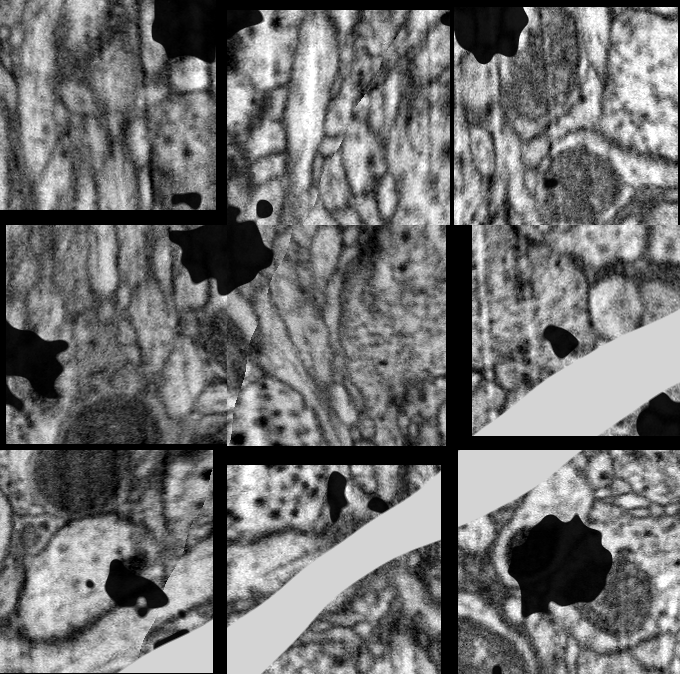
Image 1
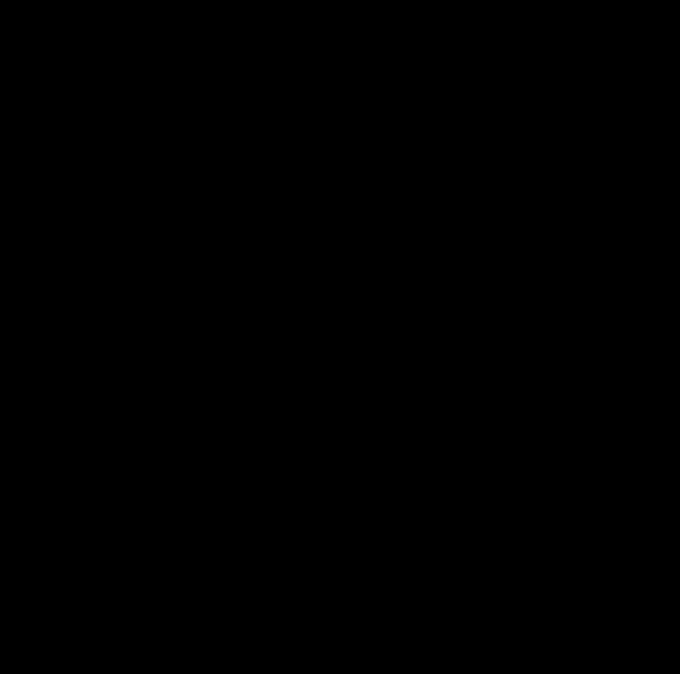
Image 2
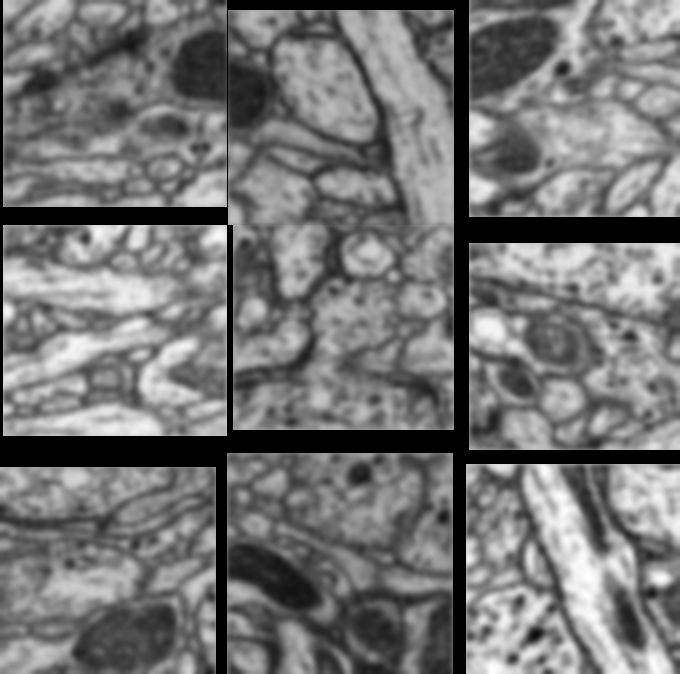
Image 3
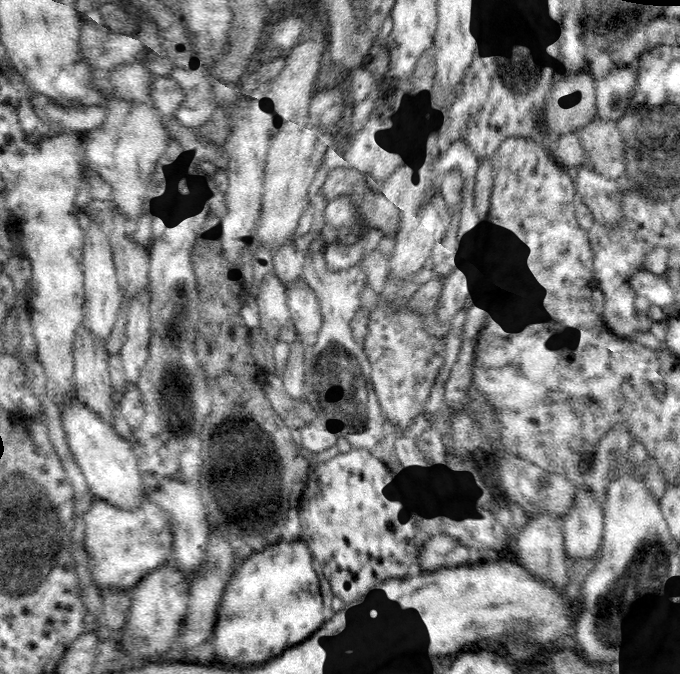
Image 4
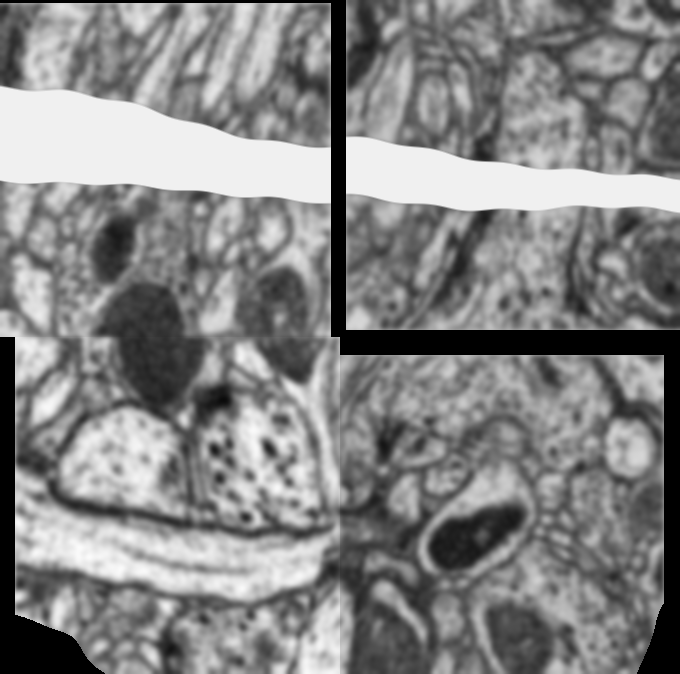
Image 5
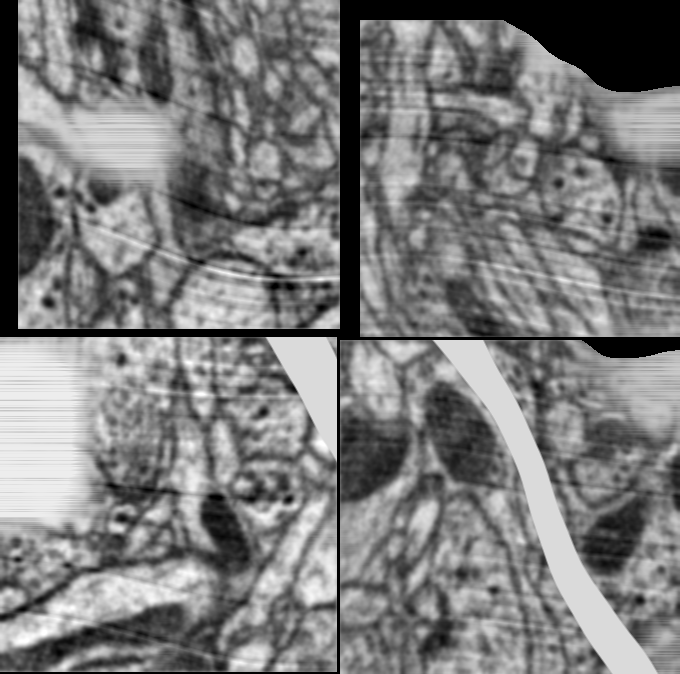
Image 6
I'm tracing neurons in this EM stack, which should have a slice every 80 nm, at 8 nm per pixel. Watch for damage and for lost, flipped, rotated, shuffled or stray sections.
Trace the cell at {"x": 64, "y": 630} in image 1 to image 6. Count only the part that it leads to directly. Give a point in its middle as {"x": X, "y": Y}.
{"x": 228, "y": 312}

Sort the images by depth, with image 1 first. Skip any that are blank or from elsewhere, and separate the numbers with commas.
1, 5, 4, 3, 6

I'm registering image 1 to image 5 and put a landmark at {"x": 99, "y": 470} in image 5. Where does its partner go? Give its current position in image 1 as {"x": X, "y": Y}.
{"x": 68, "y": 587}

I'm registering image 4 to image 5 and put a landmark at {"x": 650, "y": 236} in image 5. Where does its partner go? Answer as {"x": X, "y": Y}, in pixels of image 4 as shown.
{"x": 668, "y": 252}

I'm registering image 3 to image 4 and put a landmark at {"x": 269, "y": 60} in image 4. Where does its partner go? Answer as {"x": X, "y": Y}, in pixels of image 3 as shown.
{"x": 27, "y": 311}

